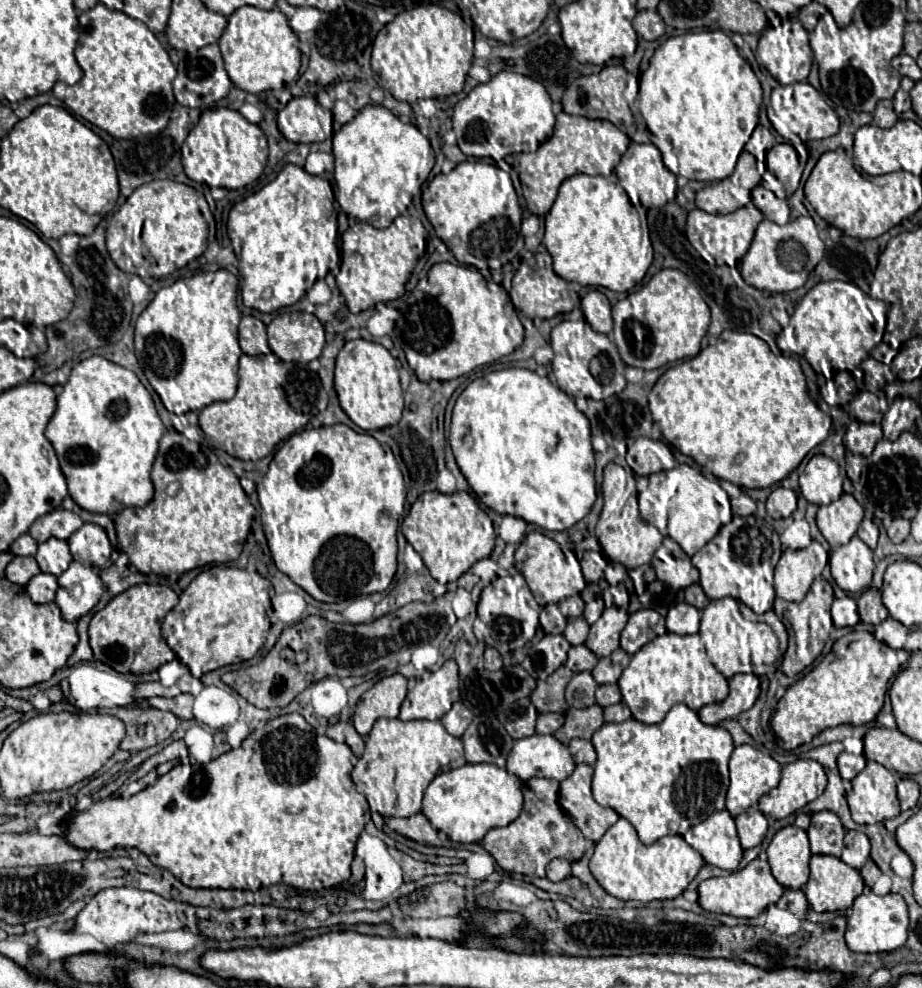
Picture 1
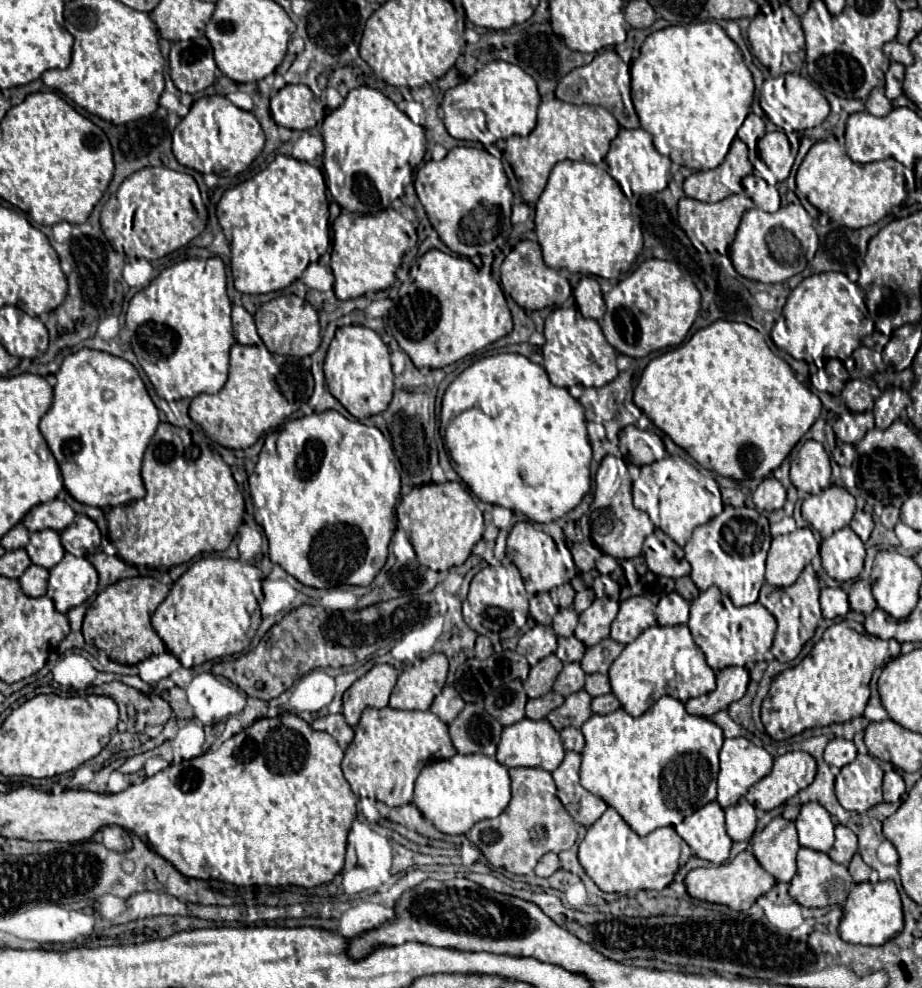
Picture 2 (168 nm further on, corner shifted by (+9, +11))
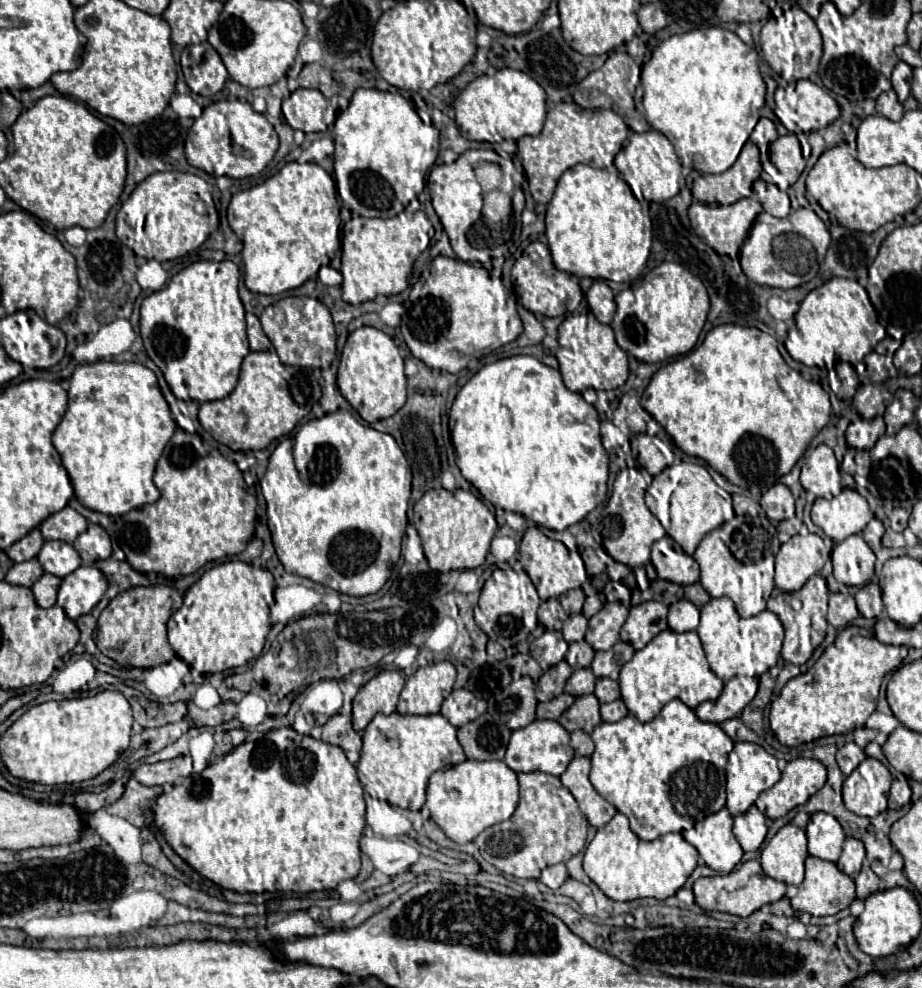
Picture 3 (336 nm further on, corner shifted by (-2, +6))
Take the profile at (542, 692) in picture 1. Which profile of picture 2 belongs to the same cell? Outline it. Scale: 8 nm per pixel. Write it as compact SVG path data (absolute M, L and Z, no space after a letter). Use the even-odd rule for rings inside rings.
M555 654L547 656L539 664L535 664L529 672L529 678L523 682L527 696L529 698L541 698L541 696L549 694L561 668L563 668L563 662Z

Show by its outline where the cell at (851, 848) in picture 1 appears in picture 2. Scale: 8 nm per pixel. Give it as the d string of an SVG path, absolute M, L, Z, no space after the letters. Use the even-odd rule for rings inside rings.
M837 826L835 828L835 844L829 850L829 858L839 862L839 864L849 864L849 860L855 856L857 852L857 836L853 830L849 830L847 826Z

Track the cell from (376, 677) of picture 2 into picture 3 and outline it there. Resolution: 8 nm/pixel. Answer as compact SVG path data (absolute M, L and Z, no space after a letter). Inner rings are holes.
M382 671L366 685L362 685L352 701L354 729L362 733L376 713L384 715L394 713L402 687L404 687L404 677L398 671Z

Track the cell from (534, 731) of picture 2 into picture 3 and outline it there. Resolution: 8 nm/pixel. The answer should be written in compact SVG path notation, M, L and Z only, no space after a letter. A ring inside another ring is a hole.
M536 719L530 725L526 725L526 729L512 731L512 739L508 743L504 763L516 773L542 771L542 773L550 773L550 775L562 775L566 771L568 763L572 761L572 757L574 757L574 751L570 747L570 733L566 729L562 729L562 725L558 721Z

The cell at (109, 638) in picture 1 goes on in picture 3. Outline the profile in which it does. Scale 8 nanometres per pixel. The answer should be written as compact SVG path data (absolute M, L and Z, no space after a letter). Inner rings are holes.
M168 585L134 587L116 595L98 617L98 633L96 633L98 649L106 657L120 663L122 667L150 669L174 659L176 655L170 649L168 639L164 653L164 637L166 637L166 623L180 605L182 605L182 595Z

